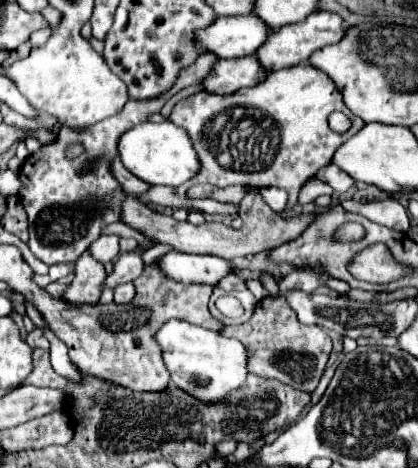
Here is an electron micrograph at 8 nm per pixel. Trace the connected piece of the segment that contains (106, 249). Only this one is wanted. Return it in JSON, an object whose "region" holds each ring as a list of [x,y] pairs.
{"region":[[[99,236],[89,246],[89,254],[101,264],[111,262],[119,254],[119,236]]]}

